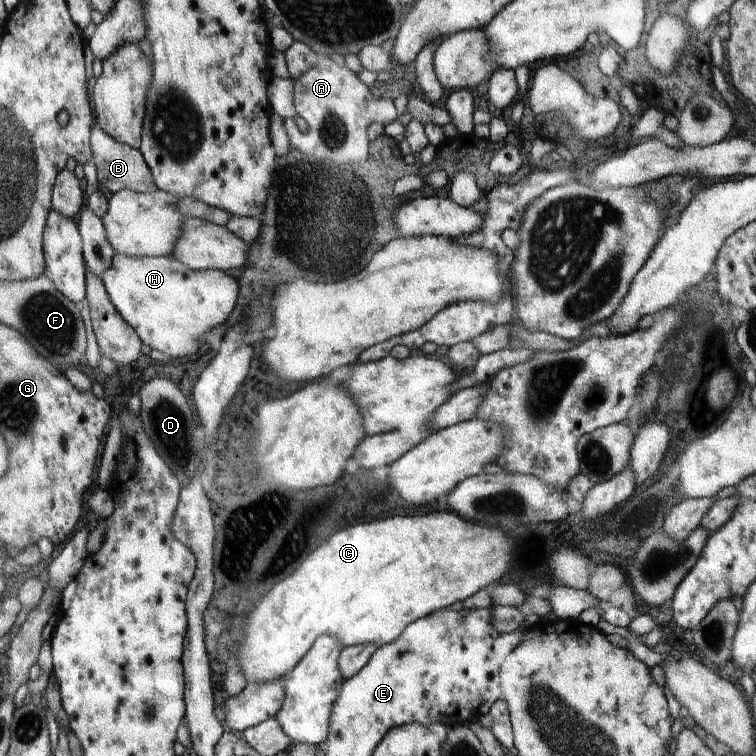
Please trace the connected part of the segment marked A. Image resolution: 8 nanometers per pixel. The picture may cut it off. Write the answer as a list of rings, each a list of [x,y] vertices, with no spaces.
[[[320,56],[315,67],[295,80],[294,104],[297,118],[284,120],[284,126],[290,139],[292,148],[304,153],[306,156],[314,156],[318,160],[330,158],[334,162],[354,164],[365,161],[369,157],[368,126],[370,124],[392,124],[398,118],[392,99],[384,99],[370,92],[369,88],[360,81],[348,67],[338,66],[330,57]]]

